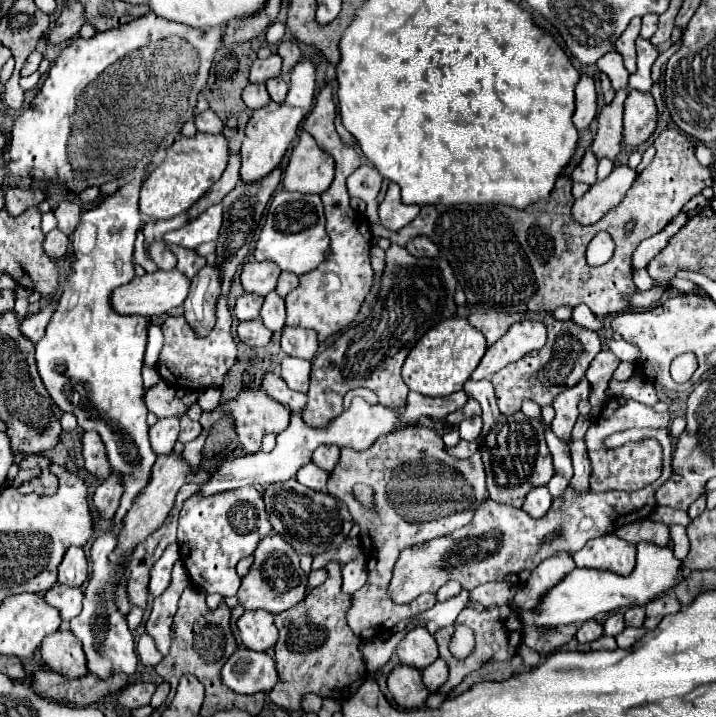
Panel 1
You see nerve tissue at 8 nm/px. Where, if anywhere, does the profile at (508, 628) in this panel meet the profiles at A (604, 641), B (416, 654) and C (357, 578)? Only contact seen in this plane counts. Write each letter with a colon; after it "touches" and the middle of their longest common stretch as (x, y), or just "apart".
A: apart
B: touches (436, 645)
C: apart

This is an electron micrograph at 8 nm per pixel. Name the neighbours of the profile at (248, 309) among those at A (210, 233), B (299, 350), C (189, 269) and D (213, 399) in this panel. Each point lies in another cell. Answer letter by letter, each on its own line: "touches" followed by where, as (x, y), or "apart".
A: apart
B: apart
C: apart
D: apart

